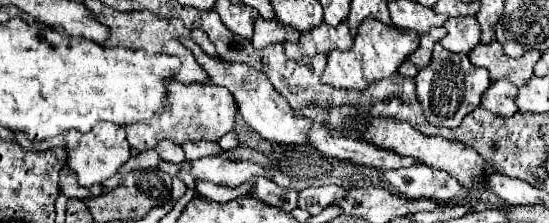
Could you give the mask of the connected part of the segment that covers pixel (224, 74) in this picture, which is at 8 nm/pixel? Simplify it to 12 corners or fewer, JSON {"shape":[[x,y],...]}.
{"shape":[[193,40],[209,80],[225,86],[243,120],[265,140],[305,144],[311,122],[249,64],[211,58]]}

